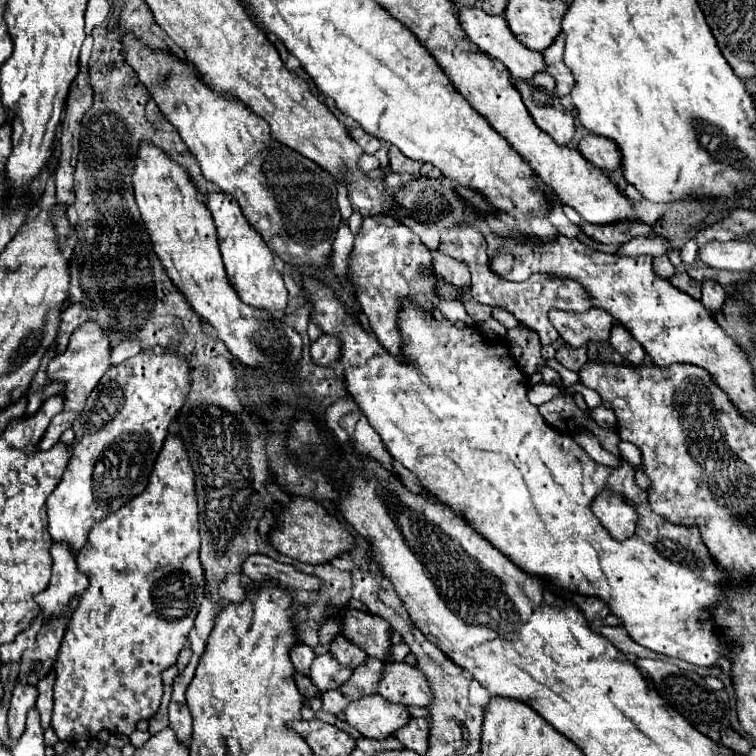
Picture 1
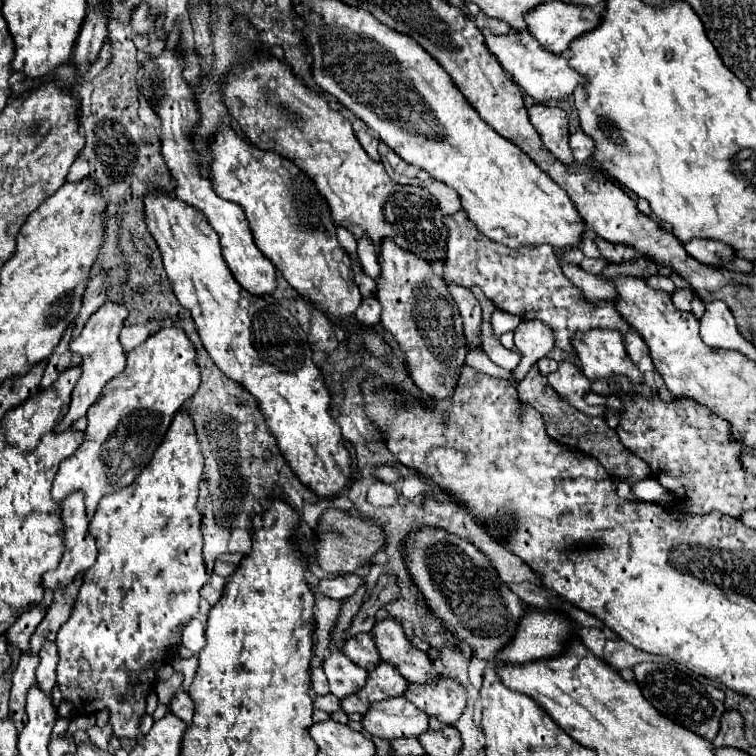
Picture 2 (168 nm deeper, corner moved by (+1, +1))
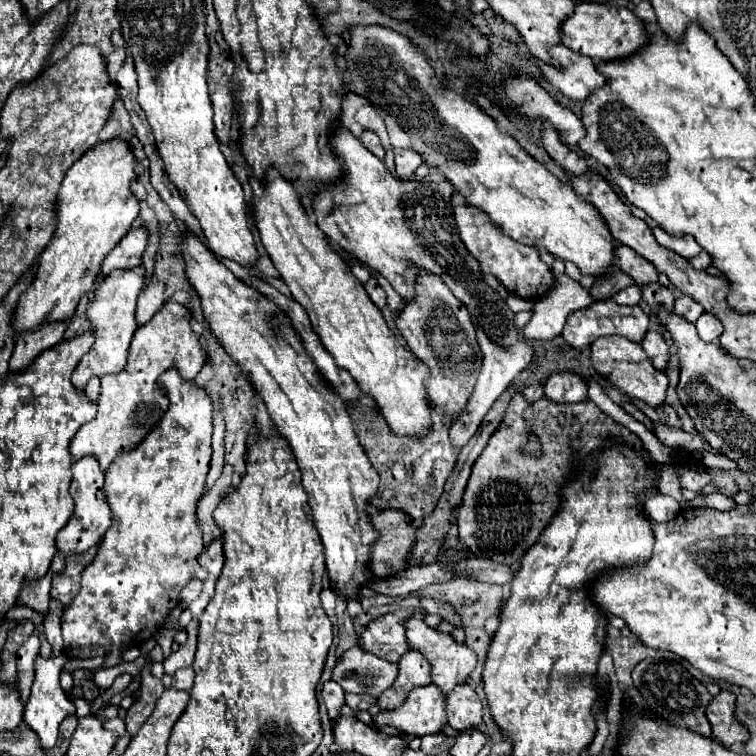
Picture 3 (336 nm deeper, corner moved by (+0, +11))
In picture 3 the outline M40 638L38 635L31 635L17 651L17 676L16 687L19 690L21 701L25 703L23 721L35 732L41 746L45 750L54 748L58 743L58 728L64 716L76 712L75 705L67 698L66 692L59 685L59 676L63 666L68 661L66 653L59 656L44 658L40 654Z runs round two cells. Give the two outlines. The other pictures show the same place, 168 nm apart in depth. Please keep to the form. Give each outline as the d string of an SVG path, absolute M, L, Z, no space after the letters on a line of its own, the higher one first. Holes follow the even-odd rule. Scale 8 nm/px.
M31 635L17 651L17 676L16 687L19 690L21 701L27 703L31 688L35 680L34 663L40 654L40 638L38 635Z
M61 653L59 656L50 658L44 658L39 655L34 663L35 680L27 703L25 703L23 721L35 732L42 748L45 750L54 748L55 744L58 743L58 728L64 716L76 712L75 705L69 700L70 698L67 698L66 692L64 692L59 685L59 676L67 661L68 656L66 656L66 653Z

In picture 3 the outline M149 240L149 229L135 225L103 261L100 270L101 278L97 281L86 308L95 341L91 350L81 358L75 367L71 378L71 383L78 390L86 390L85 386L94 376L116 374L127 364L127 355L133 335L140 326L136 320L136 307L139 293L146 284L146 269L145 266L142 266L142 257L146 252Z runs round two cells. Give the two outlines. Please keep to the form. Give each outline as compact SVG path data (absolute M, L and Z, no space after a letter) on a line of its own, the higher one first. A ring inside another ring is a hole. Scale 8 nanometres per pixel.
M141 225L131 227L126 236L120 240L120 244L115 246L103 261L101 278L115 269L129 269L142 265L143 253L146 252L149 240L149 229Z
M142 265L129 269L115 269L97 281L86 308L95 341L91 350L81 358L75 367L71 378L71 383L78 390L86 390L85 386L94 376L116 374L127 364L127 355L133 335L140 326L136 320L136 307L139 293L145 284L146 269Z

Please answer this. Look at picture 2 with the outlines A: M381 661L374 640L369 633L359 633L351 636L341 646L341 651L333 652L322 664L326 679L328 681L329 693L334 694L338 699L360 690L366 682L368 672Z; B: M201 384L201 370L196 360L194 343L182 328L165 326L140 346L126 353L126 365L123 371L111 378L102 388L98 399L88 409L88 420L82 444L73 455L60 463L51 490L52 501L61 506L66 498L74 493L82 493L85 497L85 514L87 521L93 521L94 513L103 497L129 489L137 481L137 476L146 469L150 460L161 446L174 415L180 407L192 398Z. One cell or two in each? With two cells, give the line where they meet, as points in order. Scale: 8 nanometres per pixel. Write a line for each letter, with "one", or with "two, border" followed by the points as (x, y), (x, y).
A: two, border (341, 650), (354, 662), (367, 672)
B: one

